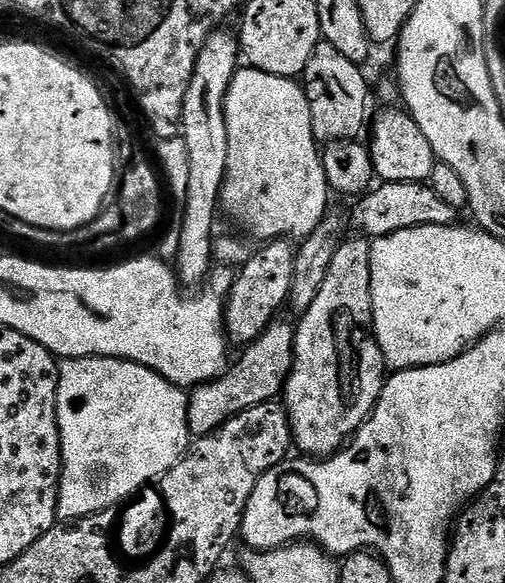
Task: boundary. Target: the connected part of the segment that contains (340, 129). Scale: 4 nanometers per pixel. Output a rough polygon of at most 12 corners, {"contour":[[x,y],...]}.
{"contour":[[324,41],[303,86],[325,145],[366,130],[371,87]]}

